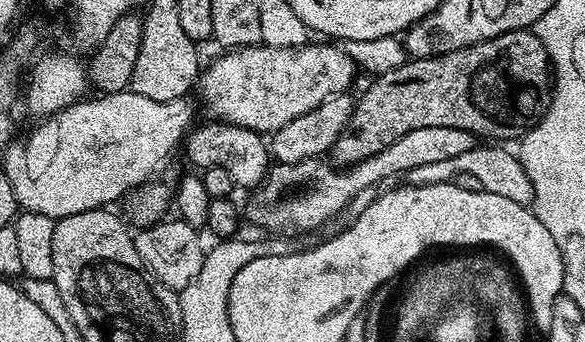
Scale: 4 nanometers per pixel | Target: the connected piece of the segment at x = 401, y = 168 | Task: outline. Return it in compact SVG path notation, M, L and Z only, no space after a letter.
M431 125L428 129L411 129L411 133L403 133L395 145L389 145L387 149L375 153L375 157L367 157L348 169L338 169L321 157L298 163L277 163L270 166L261 186L252 192L249 215L259 226L278 227L281 231L303 231L317 227L332 215L339 214L360 191L384 179L393 179L396 175L408 176L419 165L431 165L434 161L448 164L452 159L460 160L463 153L478 146L478 143L478 136L467 129Z

